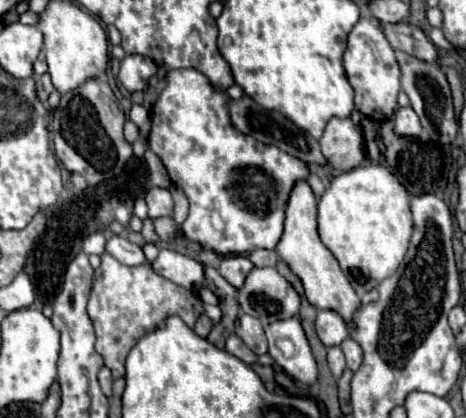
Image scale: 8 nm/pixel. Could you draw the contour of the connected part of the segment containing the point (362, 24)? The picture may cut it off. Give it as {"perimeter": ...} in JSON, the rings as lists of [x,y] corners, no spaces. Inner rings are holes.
{"perimeter":[[[363,17],[353,31],[349,33],[349,45],[343,53],[343,67],[347,79],[355,91],[355,107],[359,113],[373,121],[387,121],[393,117],[397,109],[397,95],[401,91],[399,85],[399,65],[395,53],[385,39],[379,23],[375,19]]]}

